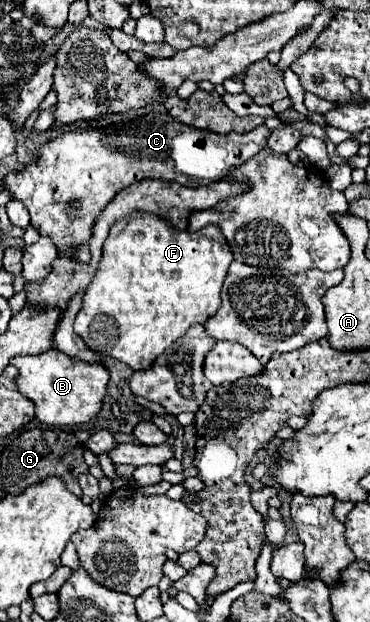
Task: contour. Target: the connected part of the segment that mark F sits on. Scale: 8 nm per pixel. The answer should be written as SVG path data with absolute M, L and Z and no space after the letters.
M132 213L130 219L120 219L110 227L104 243L98 271L84 295L84 309L76 315L74 331L98 355L110 355L134 371L148 369L154 357L162 355L186 329L194 323L204 323L220 309L220 289L234 255L218 225L200 231L178 231L166 219L152 213Z

